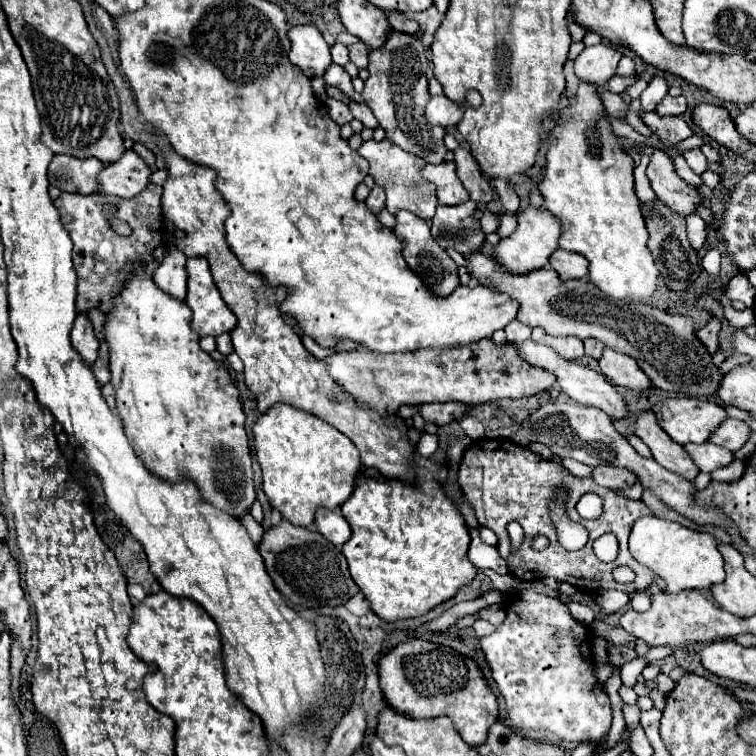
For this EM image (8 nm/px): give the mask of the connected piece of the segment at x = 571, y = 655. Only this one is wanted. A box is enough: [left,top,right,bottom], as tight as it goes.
[481,583,611,741]

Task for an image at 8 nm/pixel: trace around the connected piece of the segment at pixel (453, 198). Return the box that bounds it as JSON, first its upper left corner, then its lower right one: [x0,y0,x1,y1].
[421,161,469,205]

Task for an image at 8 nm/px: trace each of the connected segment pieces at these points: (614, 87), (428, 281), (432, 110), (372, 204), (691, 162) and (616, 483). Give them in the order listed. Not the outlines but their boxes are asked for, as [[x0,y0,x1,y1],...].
[[607,75,636,94],[395,213,459,297],[425,95,465,127],[365,185,385,213],[683,149,707,175],[593,465,637,491]]

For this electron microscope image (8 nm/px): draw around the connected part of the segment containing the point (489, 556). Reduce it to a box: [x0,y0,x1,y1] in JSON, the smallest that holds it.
[469,529,509,575]

